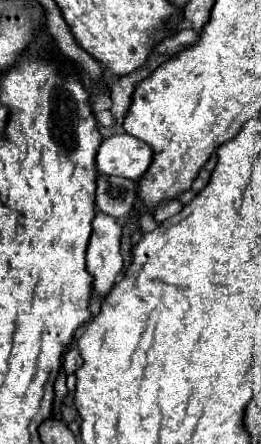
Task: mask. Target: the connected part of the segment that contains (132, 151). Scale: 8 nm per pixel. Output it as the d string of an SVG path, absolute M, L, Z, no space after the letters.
M124 131L102 139L96 155L96 165L100 173L120 175L134 181L140 181L140 177L148 171L150 163L152 147Z

